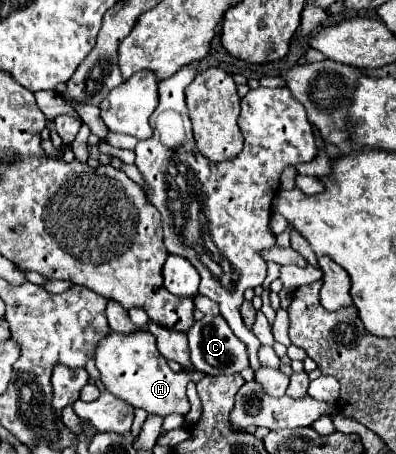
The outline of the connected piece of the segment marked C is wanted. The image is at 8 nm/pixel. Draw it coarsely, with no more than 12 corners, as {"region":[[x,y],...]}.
{"region":[[221,315],[187,331],[191,363],[207,375],[249,367],[245,345]]}

